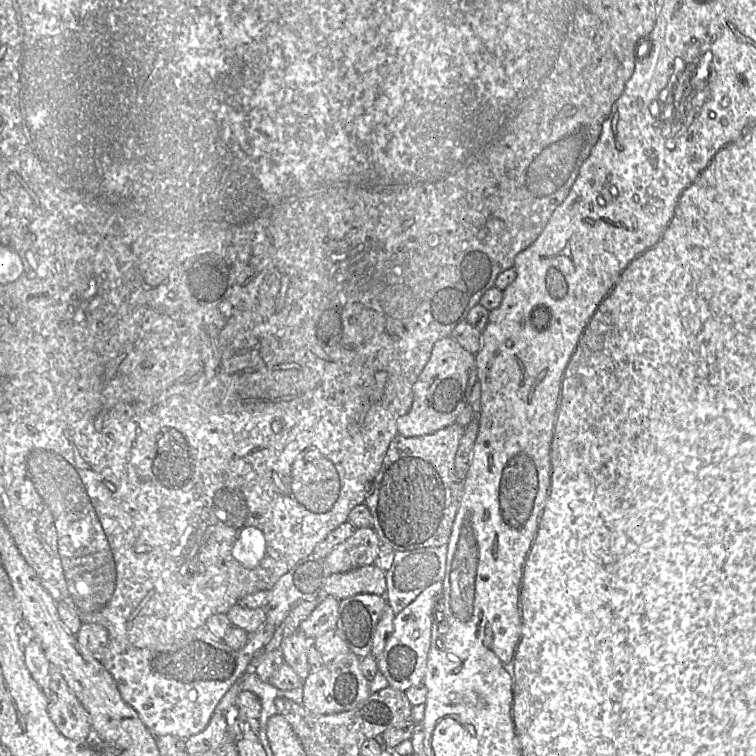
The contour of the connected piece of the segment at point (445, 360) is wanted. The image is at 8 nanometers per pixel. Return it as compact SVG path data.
M452 337L438 340L432 347L428 361L413 385L410 410L397 420L398 435L406 438L425 436L455 424L456 418L468 403L469 392L478 381L475 355L461 347Z

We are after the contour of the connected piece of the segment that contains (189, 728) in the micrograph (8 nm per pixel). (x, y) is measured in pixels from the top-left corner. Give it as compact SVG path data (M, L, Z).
M265 621L258 630L249 634L248 641L239 649L233 649L216 638L206 625L183 640L163 647L136 648L126 640L109 639L101 662L112 675L122 699L137 712L155 737L171 735L186 740L206 728L221 699L246 672L252 670L251 662L269 643L275 630L274 624Z

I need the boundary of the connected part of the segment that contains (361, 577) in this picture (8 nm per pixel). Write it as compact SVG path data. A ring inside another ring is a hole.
M373 564L330 574L323 586L323 596L332 596L338 600L361 593L385 597L386 588L385 572Z

